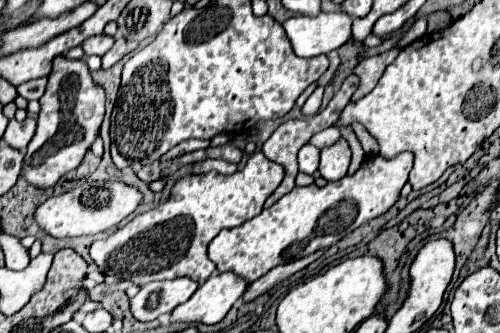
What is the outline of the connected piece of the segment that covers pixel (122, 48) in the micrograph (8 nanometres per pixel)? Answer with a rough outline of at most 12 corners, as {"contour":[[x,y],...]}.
{"contour":[[117,38],[103,56],[103,68],[115,66],[137,48],[135,42]]}

